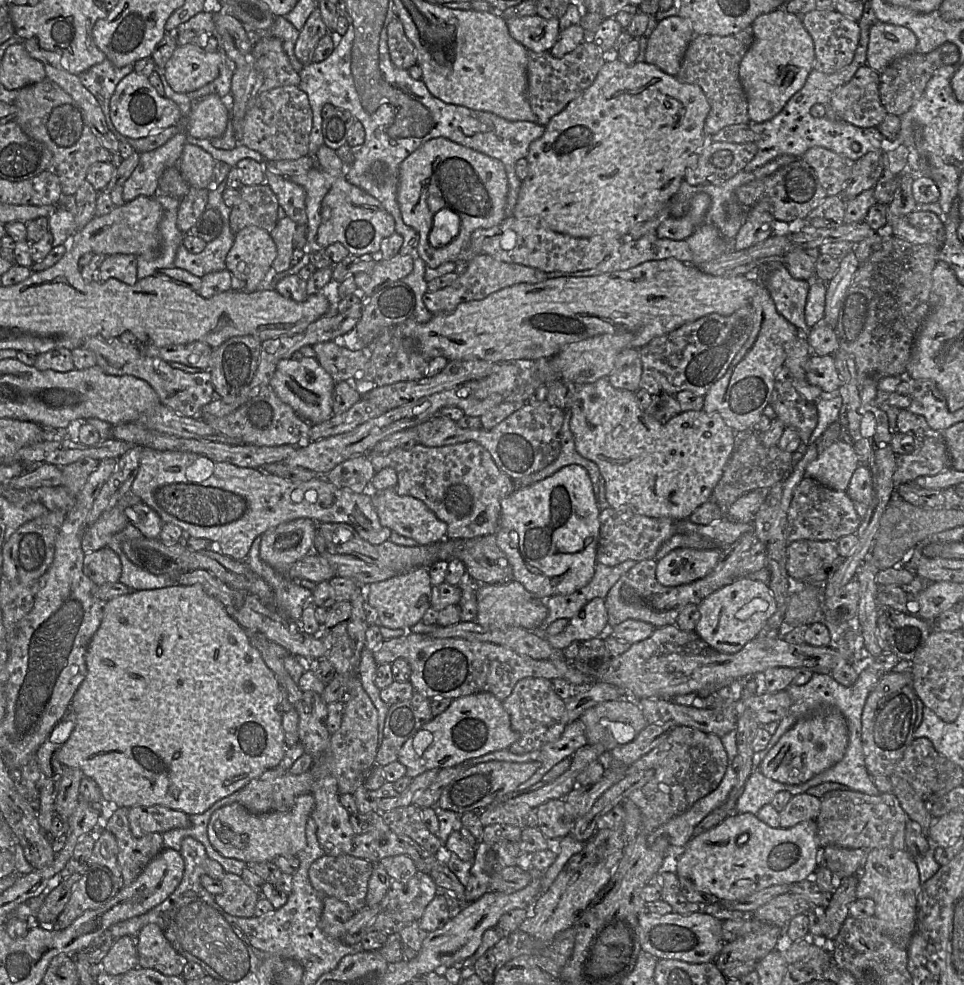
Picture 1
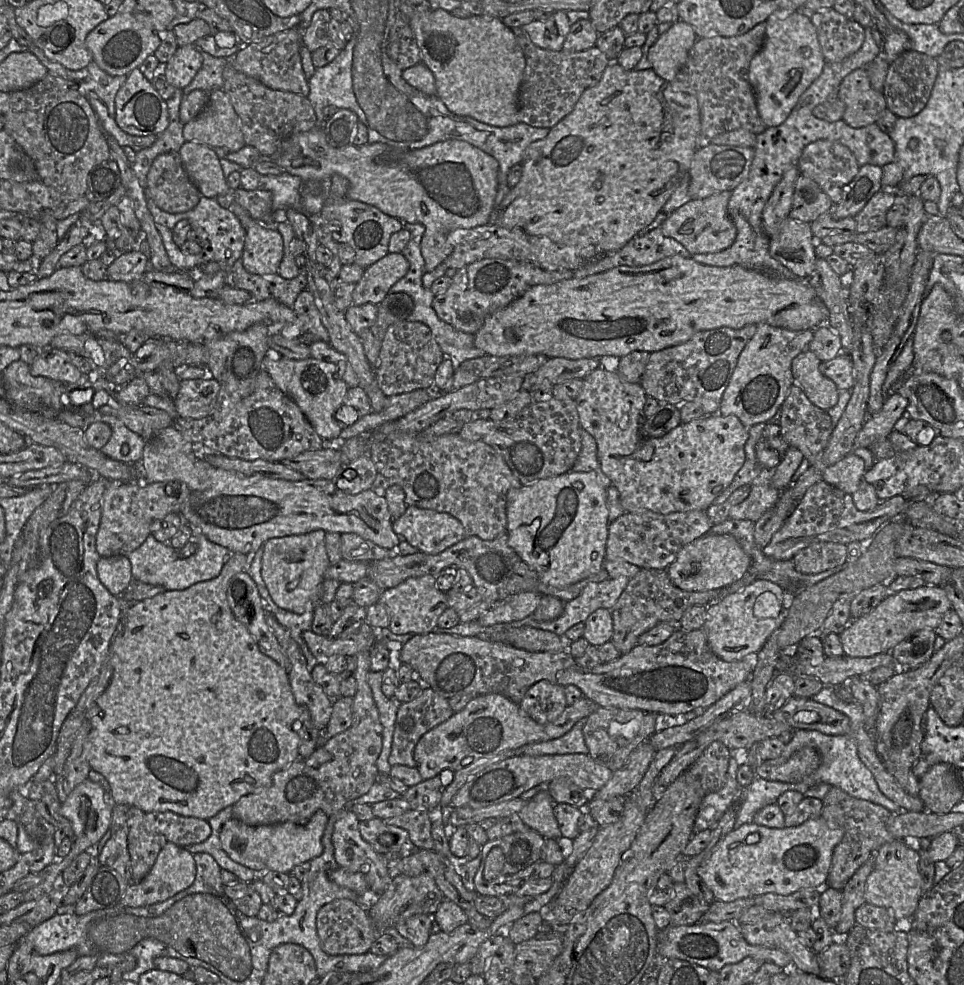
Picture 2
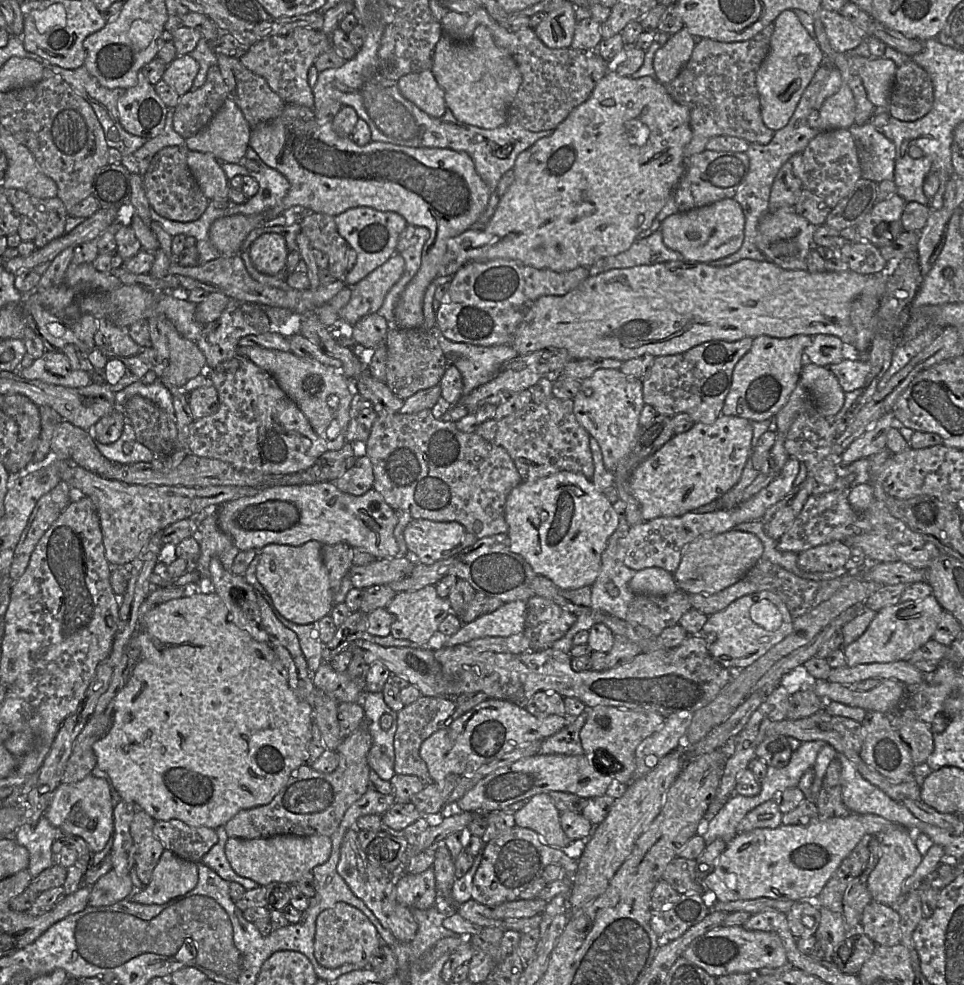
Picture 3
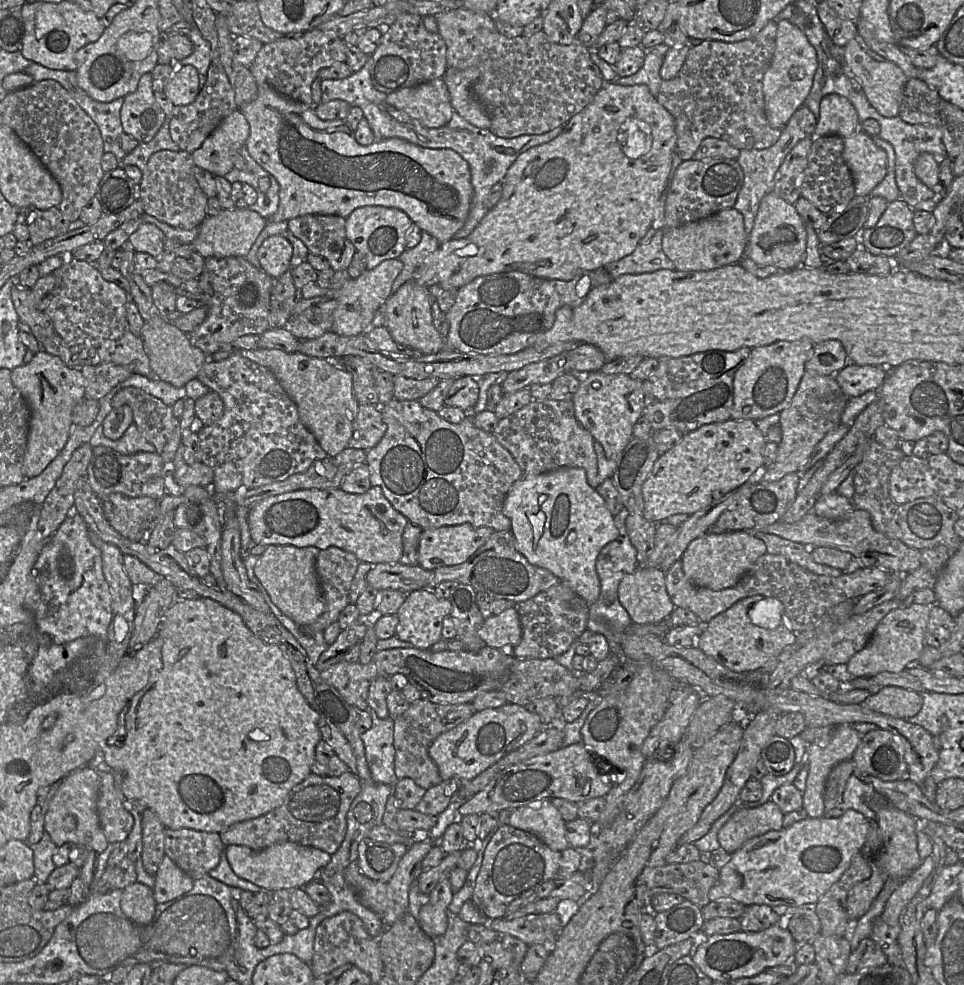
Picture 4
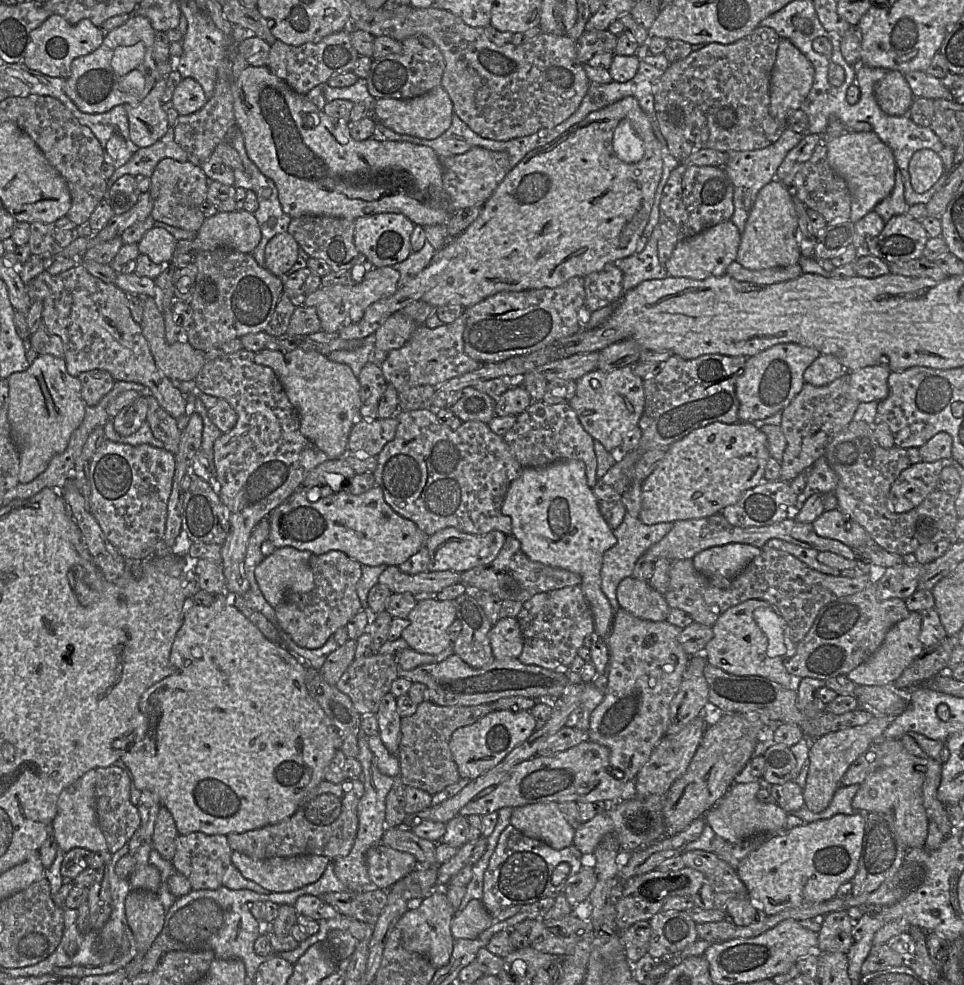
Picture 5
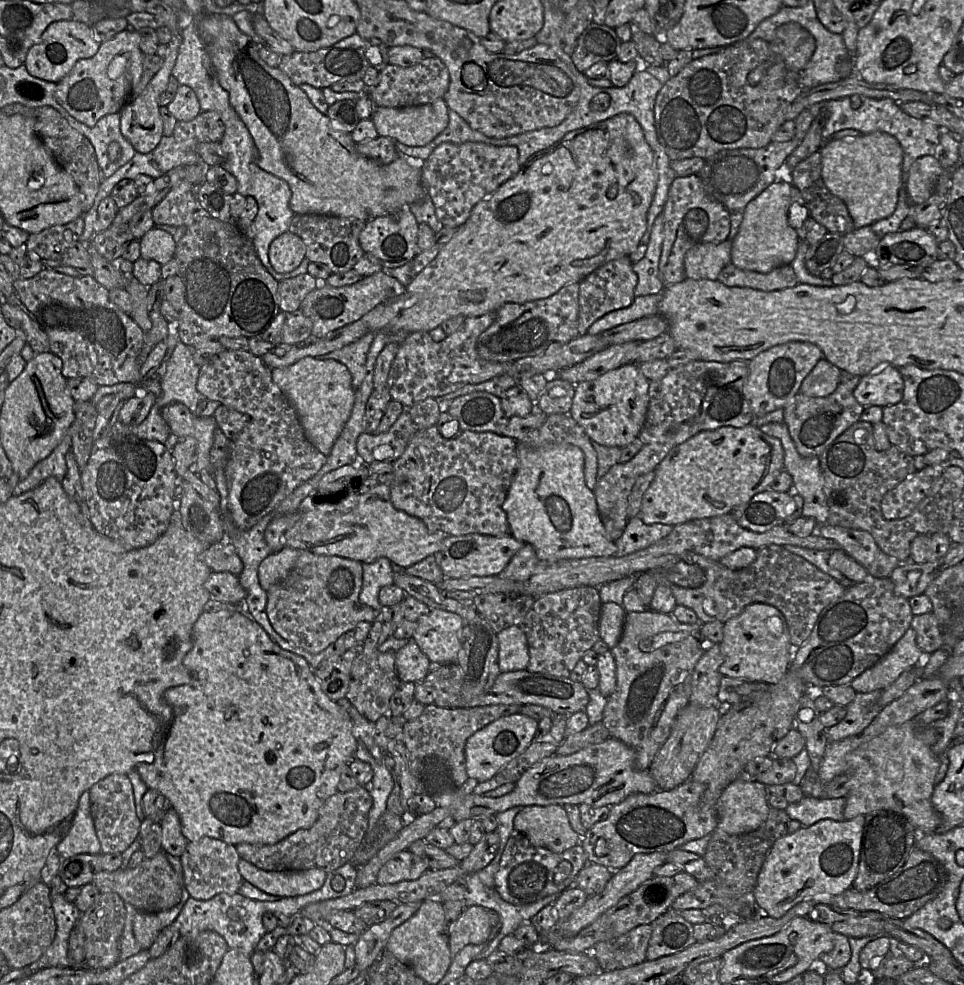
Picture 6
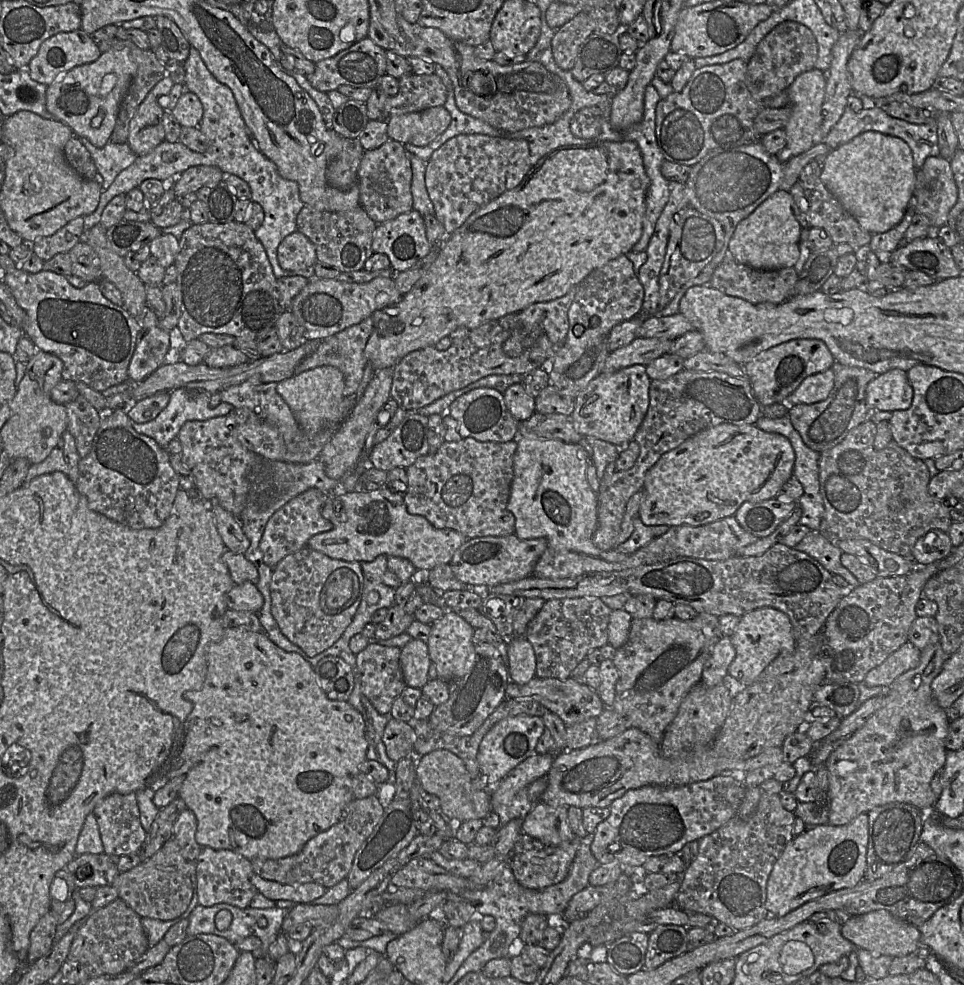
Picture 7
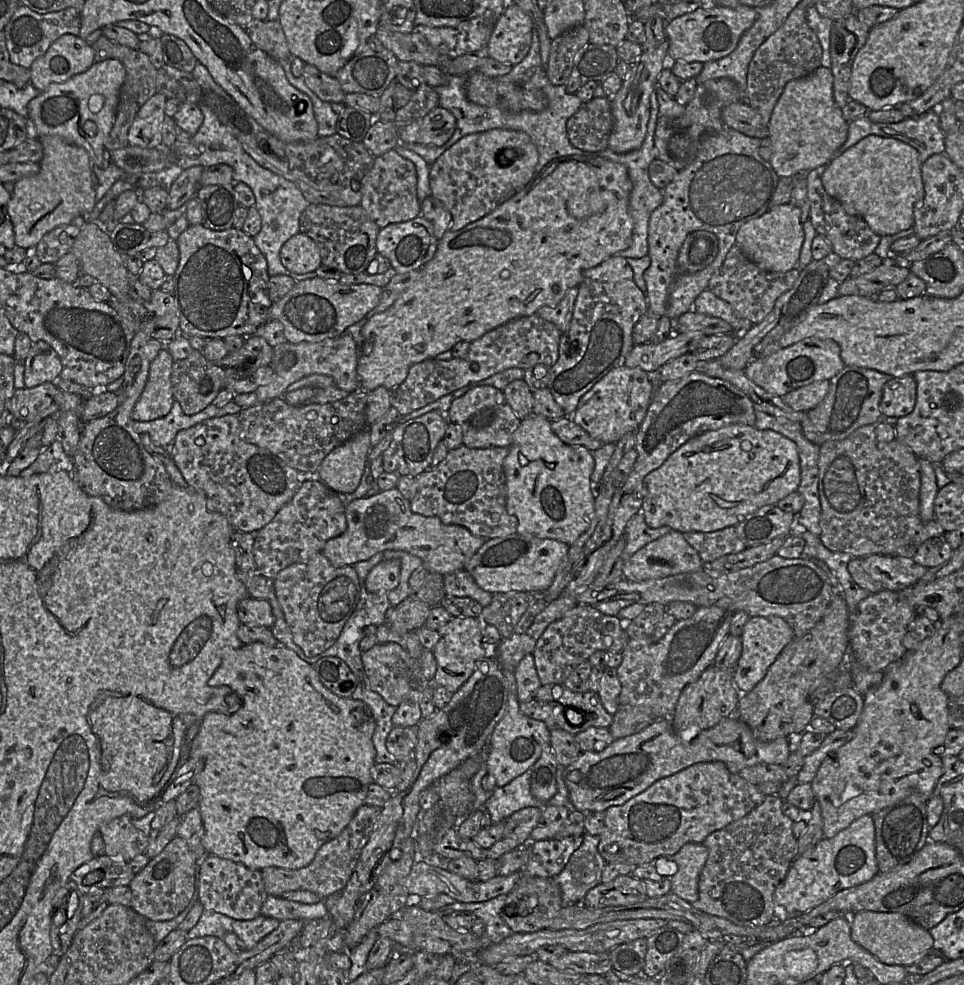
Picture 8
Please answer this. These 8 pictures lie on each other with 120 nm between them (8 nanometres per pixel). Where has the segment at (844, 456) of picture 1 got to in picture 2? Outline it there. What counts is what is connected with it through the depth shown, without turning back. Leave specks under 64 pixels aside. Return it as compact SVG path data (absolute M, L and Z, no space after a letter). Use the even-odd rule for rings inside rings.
M851 452L835 464L826 467L822 478L843 492L853 494L863 482L865 472L864 460Z

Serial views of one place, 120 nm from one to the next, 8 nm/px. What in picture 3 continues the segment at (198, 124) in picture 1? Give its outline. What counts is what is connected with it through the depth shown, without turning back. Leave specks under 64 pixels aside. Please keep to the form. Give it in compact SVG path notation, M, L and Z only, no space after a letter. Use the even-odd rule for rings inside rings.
M227 98L210 123L196 135L185 139L190 151L213 154L221 163L240 164L249 147L252 128L236 103Z

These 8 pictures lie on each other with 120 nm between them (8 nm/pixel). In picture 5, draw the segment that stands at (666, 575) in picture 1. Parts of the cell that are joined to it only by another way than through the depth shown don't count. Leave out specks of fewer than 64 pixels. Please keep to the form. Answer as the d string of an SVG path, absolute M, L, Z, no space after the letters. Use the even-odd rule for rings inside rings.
M731 543L705 549L692 559L699 572L708 576L721 589L729 588L732 579L739 574L762 549L743 543Z

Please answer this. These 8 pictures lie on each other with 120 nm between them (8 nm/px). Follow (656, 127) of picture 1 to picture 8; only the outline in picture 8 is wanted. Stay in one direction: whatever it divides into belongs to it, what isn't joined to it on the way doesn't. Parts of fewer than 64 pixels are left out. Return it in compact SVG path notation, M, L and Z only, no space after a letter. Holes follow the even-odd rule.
M595 153L565 156L550 162L519 192L486 216L460 230L448 230L445 232L443 237L438 240L437 251L434 257L420 268L420 275L416 281L389 308L374 314L363 325L360 343L357 344L357 375L360 389L370 392L382 386L391 391L405 381L412 365L427 359L436 358L442 352L452 350L453 346L459 341L472 342L511 320L536 314L538 309L543 306L558 304L568 290L578 287L587 270L598 266L614 255L618 255L618 253L630 246L634 230L633 221L629 214L631 190L632 182L624 165L602 158Z

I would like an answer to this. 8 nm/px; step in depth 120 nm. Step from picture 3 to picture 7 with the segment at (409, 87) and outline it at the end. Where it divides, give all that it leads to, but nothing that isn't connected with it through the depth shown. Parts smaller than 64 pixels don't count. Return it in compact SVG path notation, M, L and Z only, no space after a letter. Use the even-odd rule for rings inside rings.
M444 106L419 112L389 116L387 134L401 144L424 147L438 138L450 125L451 115Z

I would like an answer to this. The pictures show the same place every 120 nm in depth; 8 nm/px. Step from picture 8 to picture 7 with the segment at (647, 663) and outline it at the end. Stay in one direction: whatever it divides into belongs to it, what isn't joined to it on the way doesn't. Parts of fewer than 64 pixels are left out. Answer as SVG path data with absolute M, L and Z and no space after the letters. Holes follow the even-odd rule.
M700 613L689 620L679 620L674 617L659 621L653 617L632 618L628 639L616 650L612 660L619 673L612 709L629 722L629 727L642 730L660 744L683 698L700 682L703 666L719 639L718 617L711 614Z

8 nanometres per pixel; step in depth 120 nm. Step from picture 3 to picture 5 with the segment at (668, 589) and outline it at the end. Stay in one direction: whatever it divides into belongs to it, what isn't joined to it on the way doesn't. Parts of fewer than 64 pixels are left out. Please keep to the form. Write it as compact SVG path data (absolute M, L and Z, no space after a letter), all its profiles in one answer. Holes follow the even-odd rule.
M626 577L619 583L616 594L620 607L630 614L650 621L667 620L670 607L666 598L648 581Z

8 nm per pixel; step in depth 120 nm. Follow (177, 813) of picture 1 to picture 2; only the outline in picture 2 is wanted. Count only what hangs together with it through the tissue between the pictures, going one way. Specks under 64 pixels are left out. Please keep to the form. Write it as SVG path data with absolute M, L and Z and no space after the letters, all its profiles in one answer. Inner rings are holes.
M171 811L145 812L143 823L148 832L162 834L168 842L181 847L203 842L211 834L206 820Z

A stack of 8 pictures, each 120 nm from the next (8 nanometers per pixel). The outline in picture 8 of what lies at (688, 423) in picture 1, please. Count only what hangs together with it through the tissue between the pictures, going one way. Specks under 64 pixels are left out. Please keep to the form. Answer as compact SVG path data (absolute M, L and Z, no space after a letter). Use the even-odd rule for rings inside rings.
M621 365L608 372L580 398L572 419L592 438L603 443L617 443L626 433L636 431L643 422L654 391L650 373L640 367ZM732 424L690 439L659 468L650 472L644 479L641 512L650 528L669 526L681 533L714 532L736 526L763 506L776 505L781 499L798 491L800 480L800 459L795 442L773 430Z

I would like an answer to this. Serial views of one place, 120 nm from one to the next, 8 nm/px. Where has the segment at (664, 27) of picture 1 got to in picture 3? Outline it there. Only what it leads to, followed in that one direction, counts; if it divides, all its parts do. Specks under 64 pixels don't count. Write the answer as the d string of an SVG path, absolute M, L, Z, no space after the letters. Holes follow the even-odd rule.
M684 26L670 35L655 53L653 67L656 79L663 85L675 79L691 57L695 41Z

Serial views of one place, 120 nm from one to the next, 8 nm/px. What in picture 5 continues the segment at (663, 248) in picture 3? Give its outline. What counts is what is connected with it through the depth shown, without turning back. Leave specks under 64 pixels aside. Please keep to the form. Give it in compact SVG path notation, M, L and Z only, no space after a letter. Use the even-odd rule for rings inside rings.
M657 225L641 253L633 254L613 263L623 272L624 293L637 287L643 281L668 277L665 266L660 263L658 258L660 236L661 229Z

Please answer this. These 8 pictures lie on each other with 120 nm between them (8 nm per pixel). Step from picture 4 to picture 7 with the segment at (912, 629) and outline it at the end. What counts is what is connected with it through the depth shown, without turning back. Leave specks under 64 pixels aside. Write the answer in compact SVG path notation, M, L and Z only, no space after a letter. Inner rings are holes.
M907 641L879 666L871 669L863 683L869 687L889 687L904 672L918 666L921 651Z

